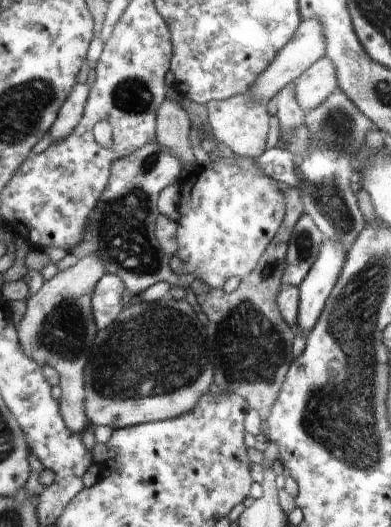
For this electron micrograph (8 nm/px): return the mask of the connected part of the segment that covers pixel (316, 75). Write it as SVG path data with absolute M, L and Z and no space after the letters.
M327 57L317 59L295 81L295 101L304 113L321 105L335 91L340 91L335 65Z

